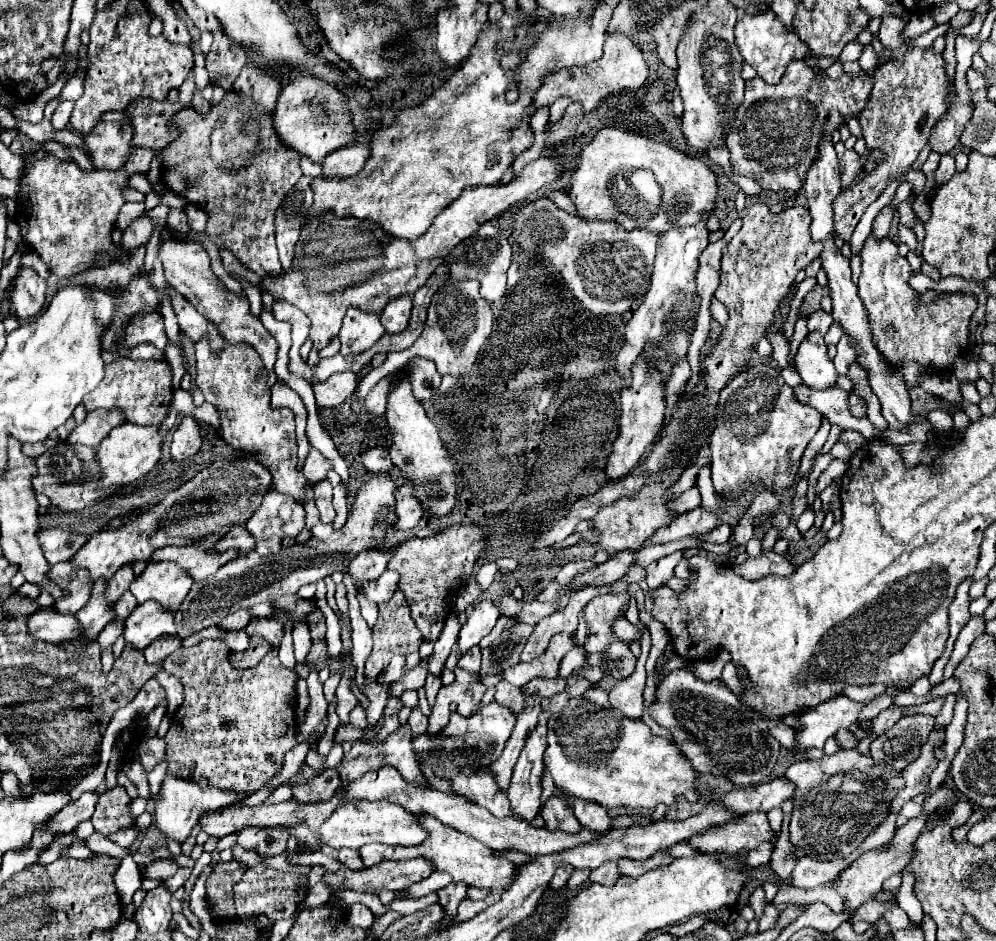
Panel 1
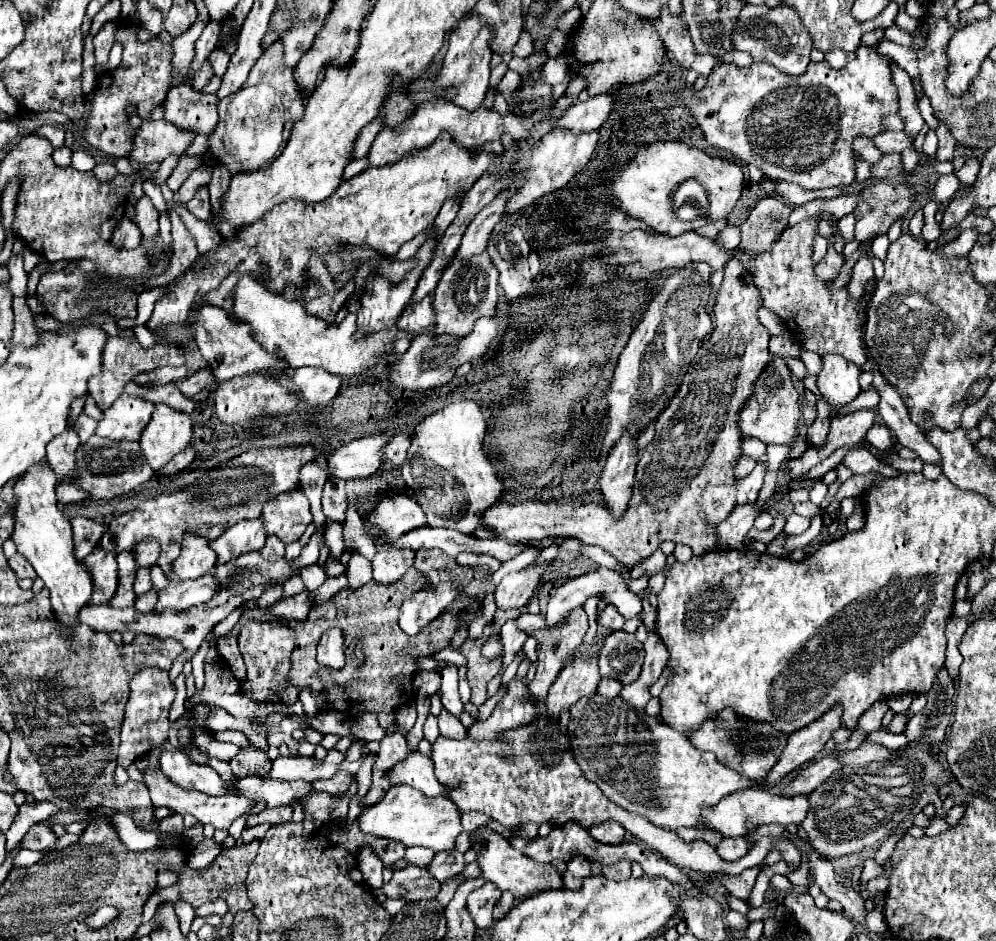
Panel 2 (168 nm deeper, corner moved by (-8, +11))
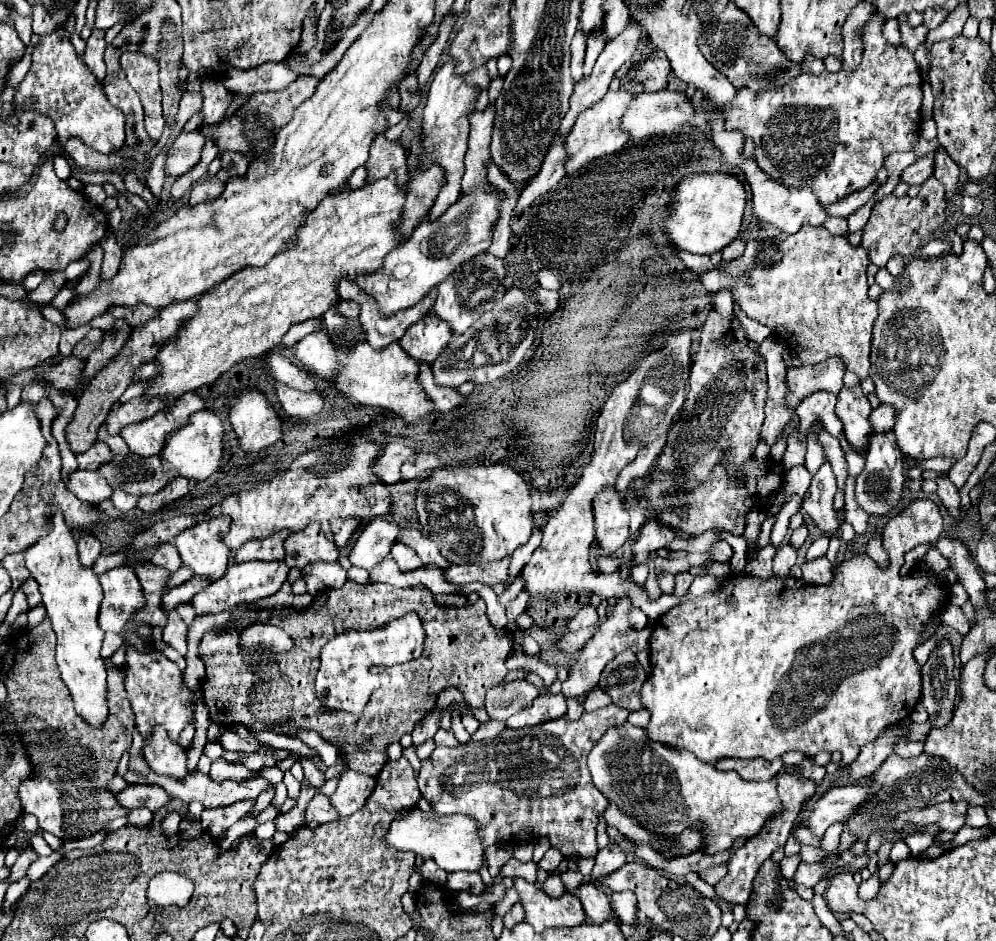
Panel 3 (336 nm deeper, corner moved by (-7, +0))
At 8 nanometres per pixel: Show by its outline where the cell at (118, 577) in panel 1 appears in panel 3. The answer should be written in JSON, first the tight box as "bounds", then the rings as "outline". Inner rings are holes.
{"bounds":[151,544,181,572],"outline":[[[161,544],[161,546],[157,546],[155,554],[151,556],[151,562],[157,564],[157,566],[163,566],[169,572],[175,572],[181,566],[179,552],[177,552],[177,548],[173,544]]]}

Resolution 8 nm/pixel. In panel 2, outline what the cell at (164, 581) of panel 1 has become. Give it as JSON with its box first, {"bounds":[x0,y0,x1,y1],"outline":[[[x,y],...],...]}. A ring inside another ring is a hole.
{"bounds":[168,533,216,581],"outline":[[[186,533],[182,541],[182,553],[176,559],[176,565],[168,575],[168,579],[176,575],[178,579],[188,581],[210,571],[216,565],[216,551],[210,549],[208,543],[210,541],[206,537]]]}

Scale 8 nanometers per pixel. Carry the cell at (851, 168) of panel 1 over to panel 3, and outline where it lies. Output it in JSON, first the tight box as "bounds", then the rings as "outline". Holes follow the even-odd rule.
{"bounds":[901,152,935,184],"outline":[[[933,152],[919,158],[915,164],[911,164],[909,168],[903,170],[901,174],[901,182],[903,184],[923,184],[931,174],[933,174],[933,168],[935,168],[935,162],[933,162]]]}

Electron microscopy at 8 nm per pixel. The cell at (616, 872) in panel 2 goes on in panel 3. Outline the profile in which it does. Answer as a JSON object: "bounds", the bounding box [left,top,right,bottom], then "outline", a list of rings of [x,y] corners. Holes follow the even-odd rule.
{"bounds":[611,890,637,924],"outline":[[[629,890],[625,892],[613,892],[611,894],[611,904],[613,904],[613,910],[615,914],[621,918],[621,922],[627,922],[631,924],[635,920],[635,904],[637,904],[637,898],[635,894],[631,894]]]}

